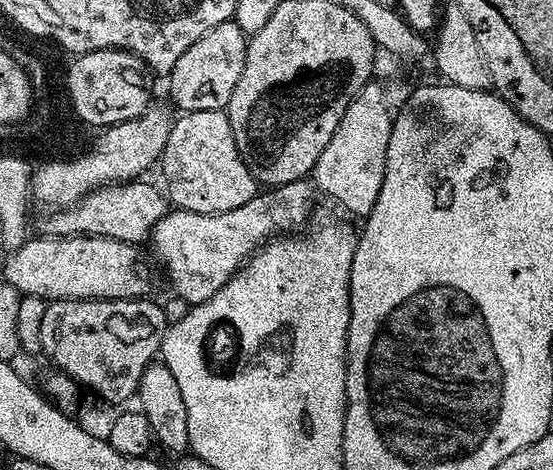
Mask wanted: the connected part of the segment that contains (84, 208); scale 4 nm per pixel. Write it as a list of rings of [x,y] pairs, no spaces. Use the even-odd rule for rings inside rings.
[[[135,180],[113,186],[102,186],[83,196],[74,206],[53,215],[49,233],[54,236],[68,234],[95,234],[115,238],[121,242],[142,244],[153,235],[156,224],[168,212],[168,199],[147,180]]]

